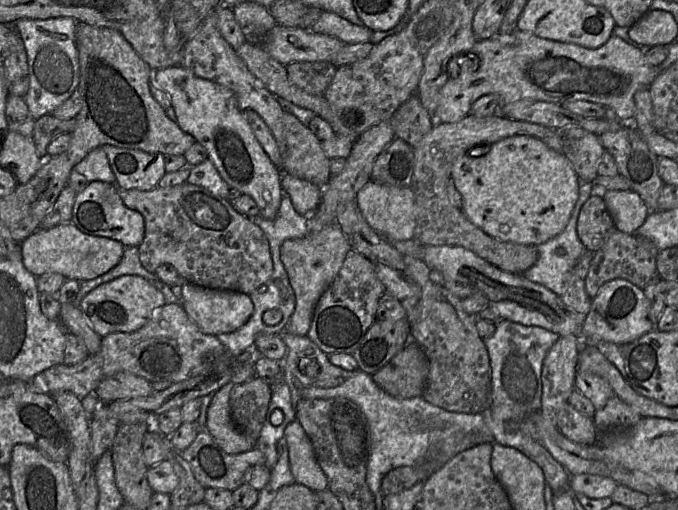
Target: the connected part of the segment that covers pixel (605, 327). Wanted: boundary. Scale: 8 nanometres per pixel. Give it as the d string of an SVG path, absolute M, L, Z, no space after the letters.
M615 279L604 283L591 300L590 310L583 320L581 336L589 341L624 344L633 342L654 329L643 290L627 280Z

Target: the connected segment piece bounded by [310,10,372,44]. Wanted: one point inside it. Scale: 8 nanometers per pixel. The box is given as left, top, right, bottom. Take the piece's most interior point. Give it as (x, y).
(329, 23)

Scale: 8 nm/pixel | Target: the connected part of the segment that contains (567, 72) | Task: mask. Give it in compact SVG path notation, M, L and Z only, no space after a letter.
M515 29L510 34L496 34L488 39L477 40L469 51L452 57L448 64L448 80L440 90L434 120L457 122L470 114L478 98L486 94L498 94L501 105L521 100L559 105L588 101L611 109L613 117L634 127L634 95L637 90L649 87L658 74L659 67L647 61L642 49L614 34L602 46L589 49Z

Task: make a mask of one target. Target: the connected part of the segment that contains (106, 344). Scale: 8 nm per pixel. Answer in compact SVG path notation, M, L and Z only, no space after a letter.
M169 303L159 308L154 316L140 329L133 332L111 333L102 338L101 349L97 354L89 355L76 365L60 364L37 374L28 383L34 392L54 395L62 392L72 393L79 399L94 394L101 379L118 372L129 372L155 383L159 379L168 379L172 383L180 382L215 370L231 368L235 358L215 335L205 334L190 319L180 303Z

